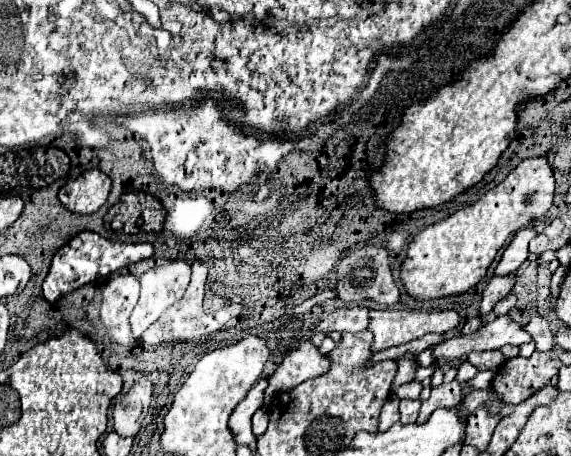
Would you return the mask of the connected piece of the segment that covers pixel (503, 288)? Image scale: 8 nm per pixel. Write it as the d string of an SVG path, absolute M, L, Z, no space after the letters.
M492 277L490 279L488 287L484 289L482 305L480 305L482 323L488 321L488 317L492 313L492 307L512 291L512 285L514 285L514 277Z

